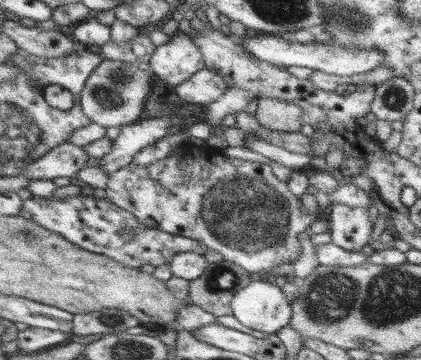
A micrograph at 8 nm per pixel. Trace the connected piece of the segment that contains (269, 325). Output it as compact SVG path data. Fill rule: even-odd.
M255 276L250 286L235 294L233 300L234 316L242 324L264 333L279 333L292 322L294 308L292 299L273 281L272 276Z

